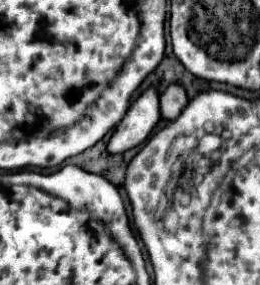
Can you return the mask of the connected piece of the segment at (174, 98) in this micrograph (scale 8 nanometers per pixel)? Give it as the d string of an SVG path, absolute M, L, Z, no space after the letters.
M169 85L161 95L159 95L159 111L161 119L173 121L179 117L183 107L187 105L187 95L181 85Z

